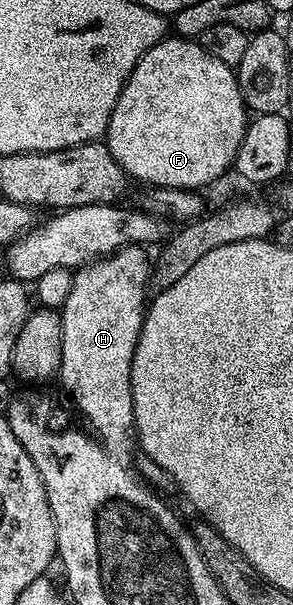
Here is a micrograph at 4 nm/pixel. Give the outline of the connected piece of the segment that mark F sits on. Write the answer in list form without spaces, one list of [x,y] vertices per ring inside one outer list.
[[[168,36],[153,48],[149,48],[149,52],[145,52],[145,56],[141,56],[137,68],[133,68],[125,88],[119,93],[117,108],[113,108],[113,116],[107,125],[105,144],[109,148],[113,160],[117,160],[117,164],[121,164],[121,168],[127,173],[128,179],[135,181],[136,178],[139,182],[147,182],[143,184],[151,188],[168,186],[169,188],[181,188],[182,190],[199,190],[204,188],[203,186],[209,185],[210,182],[217,181],[226,170],[230,171],[234,167],[235,157],[241,148],[241,140],[247,131],[248,121],[249,111],[247,105],[243,103],[243,94],[239,91],[239,79],[236,71],[230,66],[221,64],[221,60],[217,60],[217,56],[209,56],[209,52],[206,48],[200,46],[198,41],[178,36]]]

